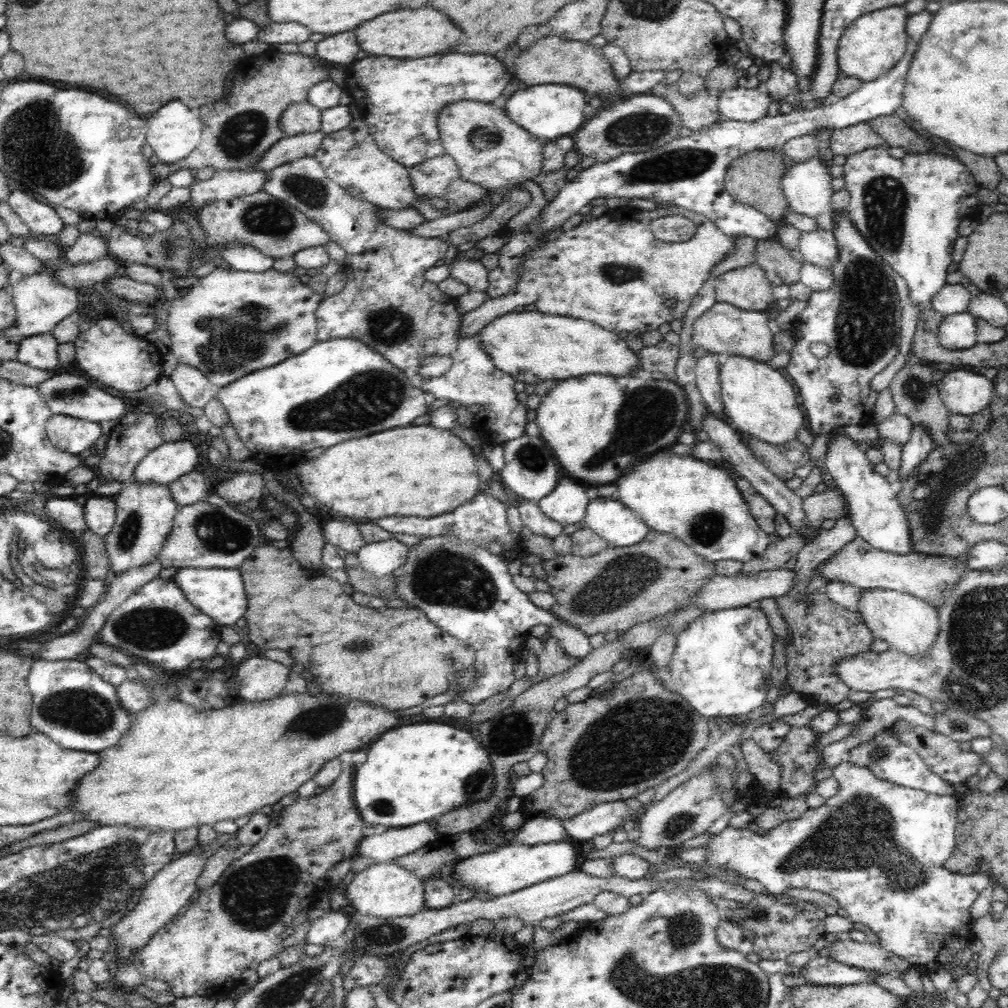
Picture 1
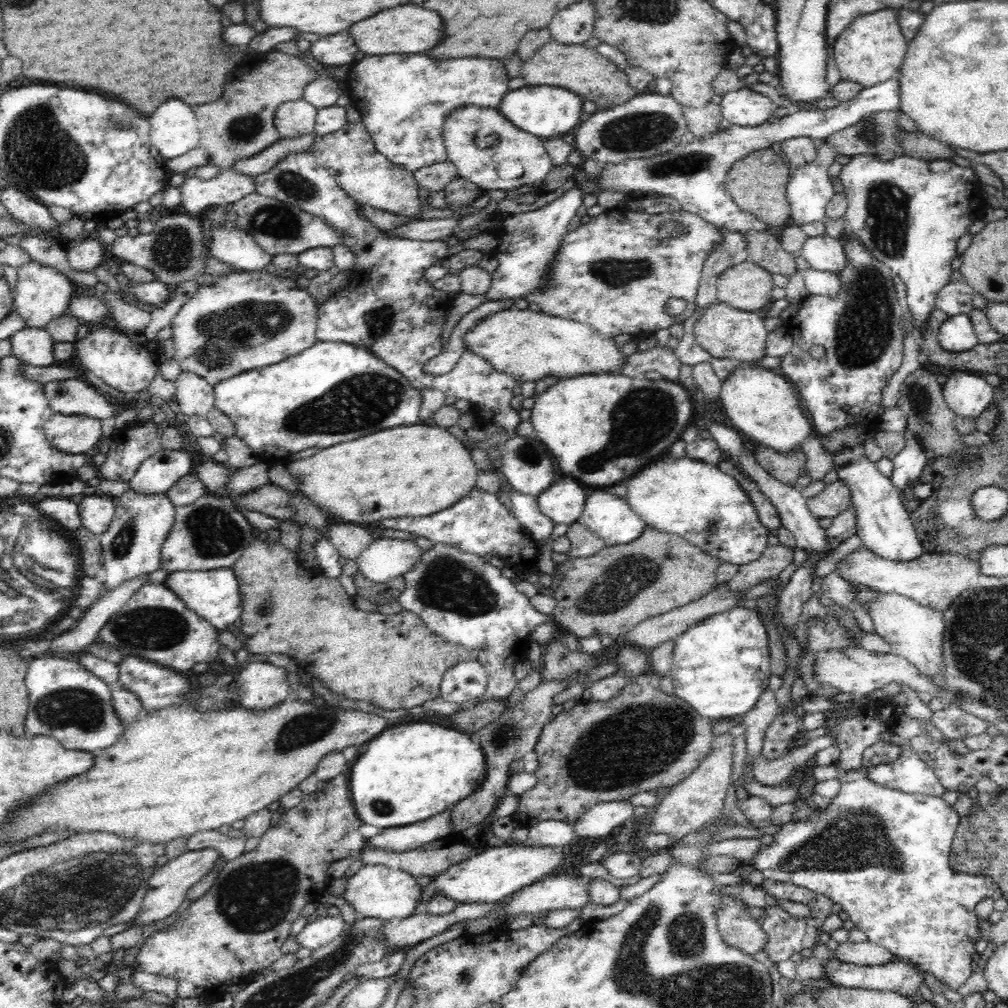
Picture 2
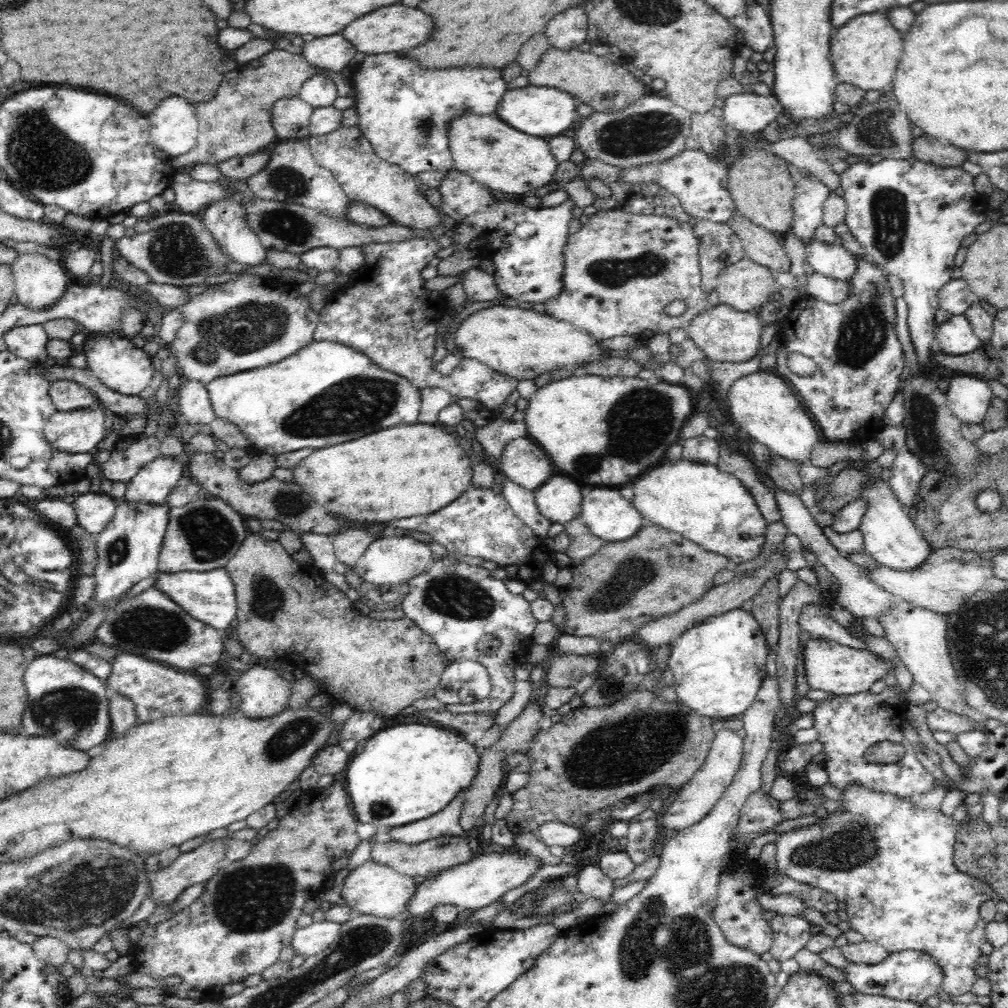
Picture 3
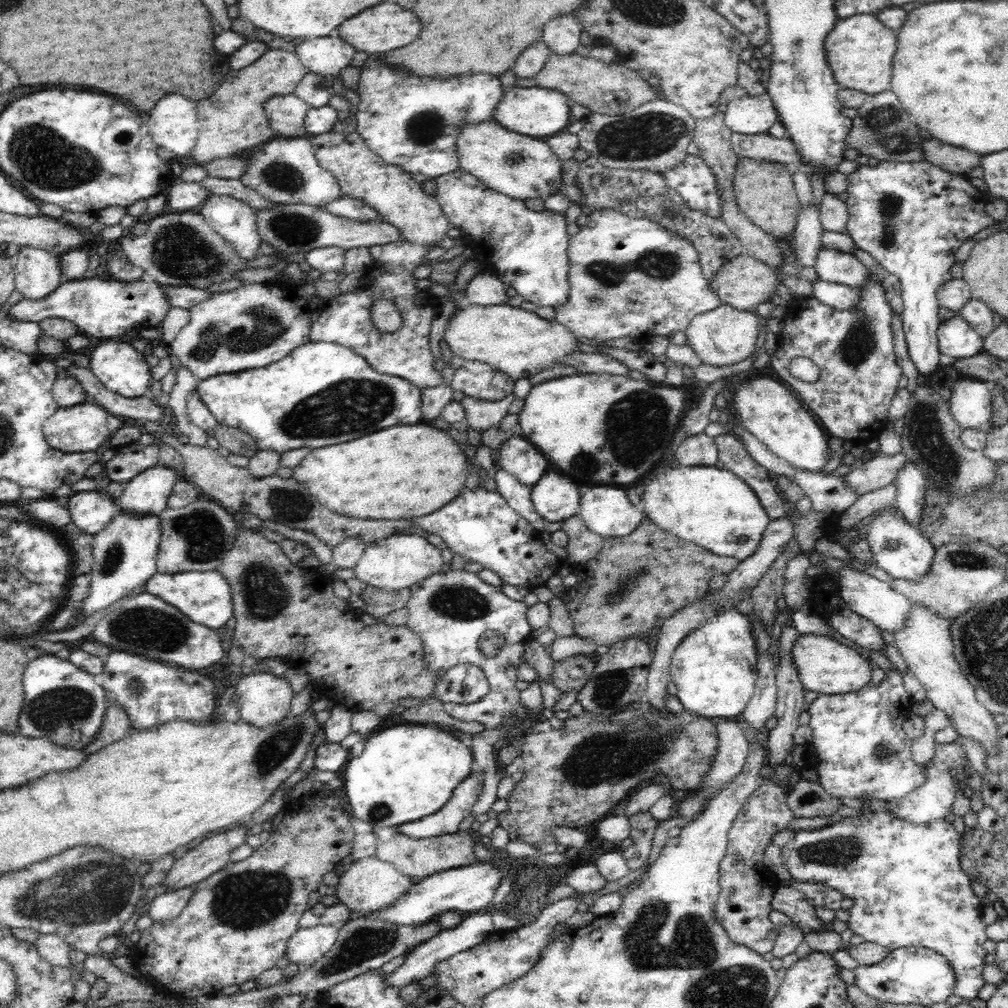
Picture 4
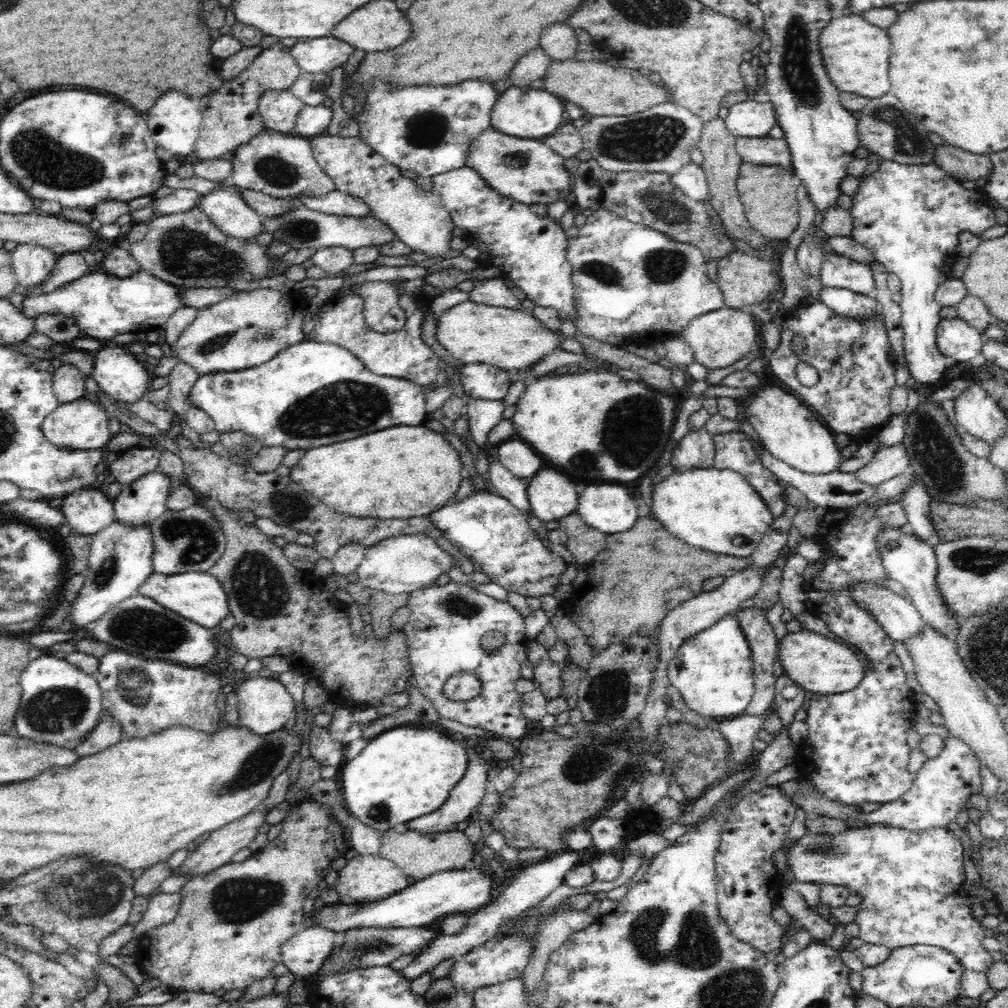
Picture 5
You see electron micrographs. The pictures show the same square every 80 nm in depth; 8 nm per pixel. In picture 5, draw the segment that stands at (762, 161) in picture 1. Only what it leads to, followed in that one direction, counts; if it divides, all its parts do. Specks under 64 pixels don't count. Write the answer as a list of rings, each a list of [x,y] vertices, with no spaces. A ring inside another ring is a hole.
[[[741,162],[737,191],[751,227],[768,239],[786,240],[799,225],[798,180],[793,169]]]

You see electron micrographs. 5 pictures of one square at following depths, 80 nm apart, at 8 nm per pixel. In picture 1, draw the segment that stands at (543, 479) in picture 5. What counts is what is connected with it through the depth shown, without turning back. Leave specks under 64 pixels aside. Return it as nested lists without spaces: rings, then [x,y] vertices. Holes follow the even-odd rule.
[[[564,478],[558,482],[558,486],[550,494],[541,498],[537,505],[556,523],[576,524],[583,520],[592,497],[588,486],[584,488],[570,478]]]

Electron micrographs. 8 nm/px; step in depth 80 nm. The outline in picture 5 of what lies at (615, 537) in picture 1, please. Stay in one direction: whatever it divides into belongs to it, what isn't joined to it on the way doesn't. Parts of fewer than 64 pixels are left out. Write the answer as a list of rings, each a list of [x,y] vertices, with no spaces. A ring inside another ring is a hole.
[[[590,484],[579,495],[577,513],[601,533],[611,535],[630,530],[640,518],[632,486]]]

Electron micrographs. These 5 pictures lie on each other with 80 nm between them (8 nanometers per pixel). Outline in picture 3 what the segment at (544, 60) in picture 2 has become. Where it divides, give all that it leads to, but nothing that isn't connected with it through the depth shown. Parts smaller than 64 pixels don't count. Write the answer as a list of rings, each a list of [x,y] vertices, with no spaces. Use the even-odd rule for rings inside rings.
[[[550,46],[542,54],[540,62],[536,62],[536,66],[532,66],[532,70],[526,73],[530,85],[563,90],[575,98],[576,104],[587,104],[596,112],[616,112],[630,106],[638,98],[648,95],[644,83],[636,79],[626,65],[616,64],[605,57],[592,54],[590,51],[580,51],[577,48],[560,50]]]

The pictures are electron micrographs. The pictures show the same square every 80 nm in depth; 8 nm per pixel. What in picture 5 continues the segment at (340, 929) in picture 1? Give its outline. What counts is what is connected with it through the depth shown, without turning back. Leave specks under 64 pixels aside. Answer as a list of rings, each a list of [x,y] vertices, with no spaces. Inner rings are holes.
[[[321,926],[306,927],[289,938],[282,946],[282,964],[297,978],[316,973],[330,956],[339,935]]]

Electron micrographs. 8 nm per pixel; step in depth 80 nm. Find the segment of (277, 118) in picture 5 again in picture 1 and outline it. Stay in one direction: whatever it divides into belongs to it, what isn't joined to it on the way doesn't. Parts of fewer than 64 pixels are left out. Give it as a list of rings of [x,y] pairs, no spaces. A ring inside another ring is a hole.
[[[307,100],[289,104],[279,120],[279,127],[286,136],[312,134],[318,132],[320,125],[321,110]]]

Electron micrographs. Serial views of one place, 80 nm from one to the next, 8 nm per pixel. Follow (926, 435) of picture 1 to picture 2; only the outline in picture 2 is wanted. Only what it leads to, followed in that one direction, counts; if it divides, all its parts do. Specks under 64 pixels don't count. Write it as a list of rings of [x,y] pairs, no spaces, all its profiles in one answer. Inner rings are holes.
[[[907,437],[906,445],[893,458],[893,472],[891,474],[892,484],[896,489],[913,489],[929,457],[922,446],[915,438]]]

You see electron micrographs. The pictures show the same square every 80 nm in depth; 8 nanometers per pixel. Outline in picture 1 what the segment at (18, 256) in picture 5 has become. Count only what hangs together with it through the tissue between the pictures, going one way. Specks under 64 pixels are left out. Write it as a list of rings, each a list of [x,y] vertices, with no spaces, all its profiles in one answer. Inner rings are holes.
[[[50,270],[31,275],[17,275],[10,293],[13,295],[13,303],[17,312],[15,331],[20,337],[30,338],[30,336],[52,334],[56,324],[78,310],[80,291],[60,285]]]

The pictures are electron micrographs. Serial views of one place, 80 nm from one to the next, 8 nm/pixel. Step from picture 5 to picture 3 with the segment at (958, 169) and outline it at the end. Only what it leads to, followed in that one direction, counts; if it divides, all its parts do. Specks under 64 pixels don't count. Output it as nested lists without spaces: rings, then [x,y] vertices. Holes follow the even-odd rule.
[[[925,134],[912,141],[912,152],[914,158],[918,160],[946,168],[962,167],[962,164],[967,161],[965,150],[954,145],[942,144]]]

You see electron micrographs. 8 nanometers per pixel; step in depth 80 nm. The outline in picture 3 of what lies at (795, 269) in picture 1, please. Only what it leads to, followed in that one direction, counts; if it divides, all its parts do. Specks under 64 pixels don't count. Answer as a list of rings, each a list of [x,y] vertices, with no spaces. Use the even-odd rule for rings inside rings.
[[[742,215],[733,216],[727,225],[736,236],[740,237],[746,257],[768,267],[775,277],[789,271],[791,260],[784,250],[781,237],[754,224]]]

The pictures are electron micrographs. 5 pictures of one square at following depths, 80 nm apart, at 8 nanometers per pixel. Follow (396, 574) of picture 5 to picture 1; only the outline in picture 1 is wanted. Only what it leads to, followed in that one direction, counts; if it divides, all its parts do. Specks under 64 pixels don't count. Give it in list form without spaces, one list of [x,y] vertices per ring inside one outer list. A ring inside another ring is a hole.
[[[388,539],[373,543],[366,543],[357,552],[362,570],[375,576],[392,575],[398,570],[406,558],[410,547],[397,539]]]

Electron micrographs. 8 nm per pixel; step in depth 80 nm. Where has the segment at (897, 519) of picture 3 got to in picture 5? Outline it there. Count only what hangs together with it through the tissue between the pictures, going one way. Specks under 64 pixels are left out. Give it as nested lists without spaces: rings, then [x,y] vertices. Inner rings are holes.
[[[888,526],[878,532],[876,536],[876,547],[882,557],[882,565],[886,569],[889,578],[900,582],[905,588],[906,596],[921,615],[923,623],[928,623],[940,634],[954,639],[958,632],[959,618],[957,618],[940,597],[940,591],[936,589],[936,574],[938,574],[938,563],[936,560],[935,545],[916,538],[914,533],[905,532],[905,527]]]

